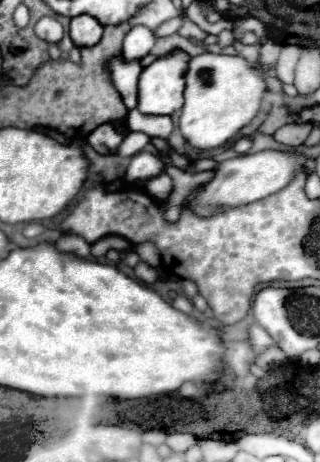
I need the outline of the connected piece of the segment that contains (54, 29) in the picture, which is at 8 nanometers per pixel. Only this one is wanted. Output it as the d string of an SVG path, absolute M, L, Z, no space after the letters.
M43 16L37 24L35 24L35 34L47 42L59 42L63 38L63 26L51 18L51 16Z

